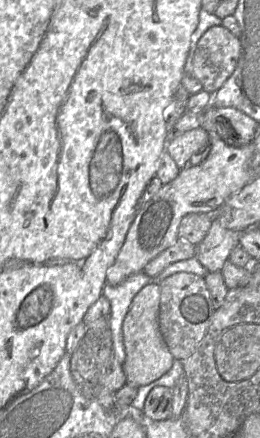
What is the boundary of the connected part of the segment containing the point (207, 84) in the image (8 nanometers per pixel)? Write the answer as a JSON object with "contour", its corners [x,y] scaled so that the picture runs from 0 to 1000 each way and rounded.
{"contour":[[[823,57],[796,66],[758,96],[735,169],[773,187],[781,205],[823,215],[900,164],[923,123],[923,89],[854,57]]]}

